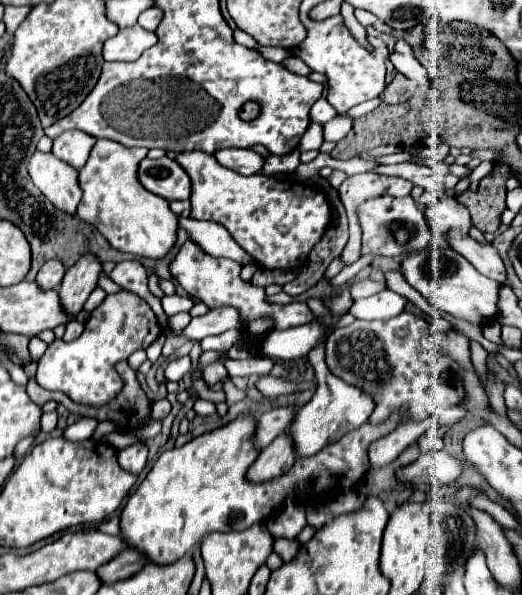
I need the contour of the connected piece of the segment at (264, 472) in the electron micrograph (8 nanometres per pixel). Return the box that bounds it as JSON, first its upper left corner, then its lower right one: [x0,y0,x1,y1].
[246,433,296,483]

